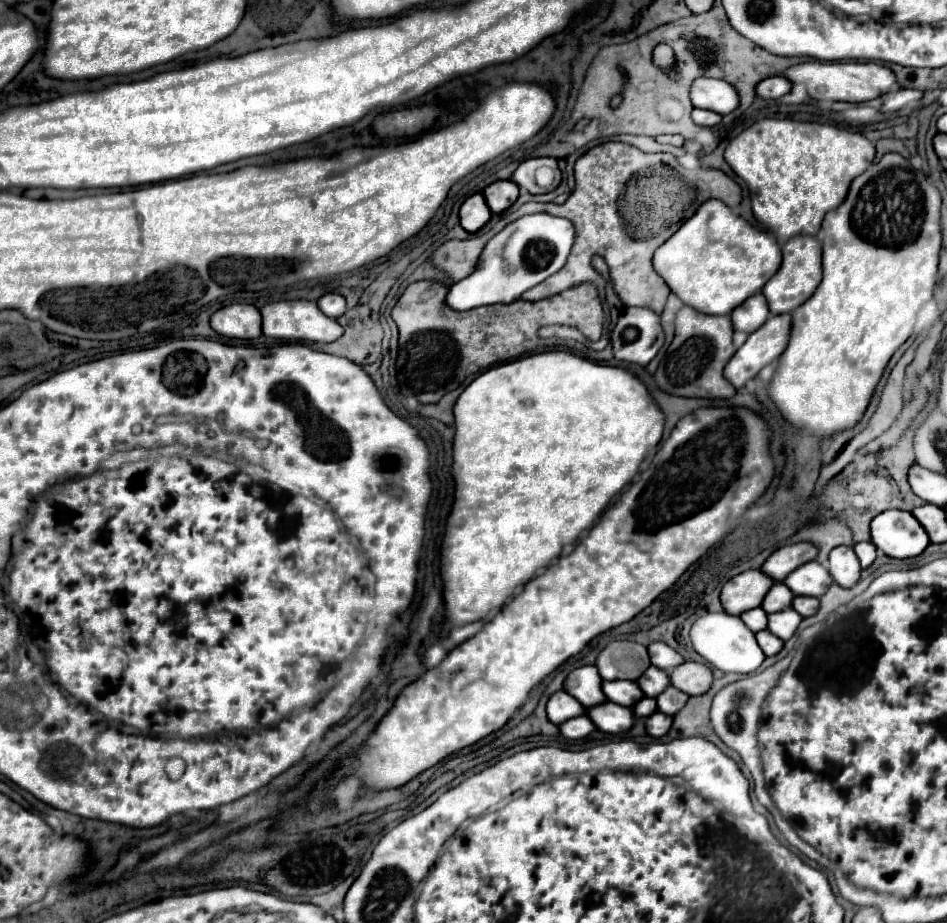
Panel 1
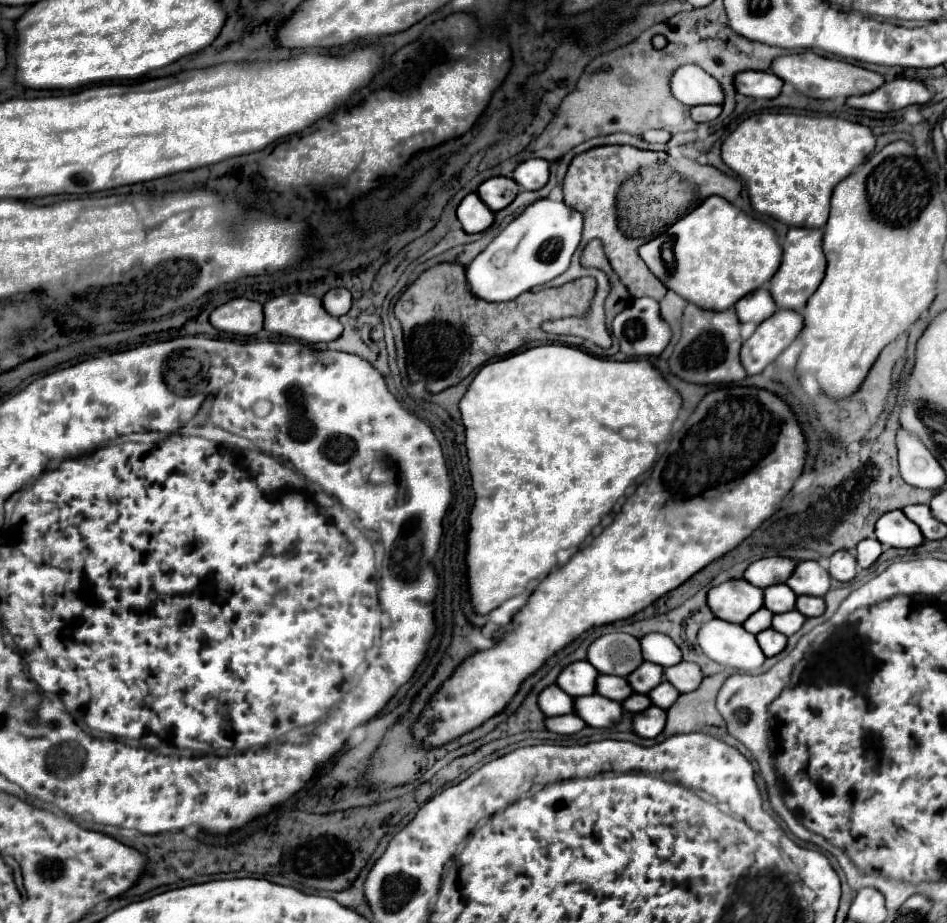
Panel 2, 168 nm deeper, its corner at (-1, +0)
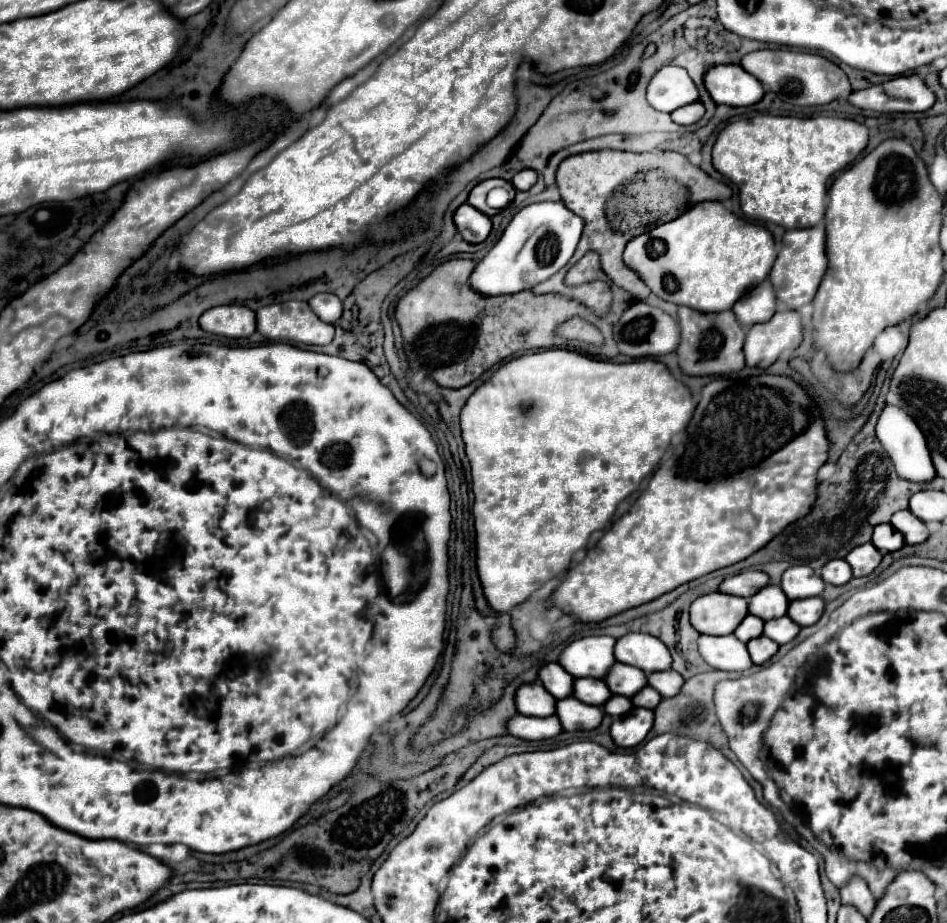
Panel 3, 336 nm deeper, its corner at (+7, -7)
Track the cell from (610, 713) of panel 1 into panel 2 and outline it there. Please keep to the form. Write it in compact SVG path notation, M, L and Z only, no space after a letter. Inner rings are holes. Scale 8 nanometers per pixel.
M591 694L575 700L575 714L593 728L609 728L621 722L623 706L619 702L607 700L605 696Z

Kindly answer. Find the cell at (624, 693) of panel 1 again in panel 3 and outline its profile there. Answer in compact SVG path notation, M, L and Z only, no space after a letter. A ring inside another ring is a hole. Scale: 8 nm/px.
M575 679L573 697L587 705L603 705L611 697L611 691L603 683L603 679Z

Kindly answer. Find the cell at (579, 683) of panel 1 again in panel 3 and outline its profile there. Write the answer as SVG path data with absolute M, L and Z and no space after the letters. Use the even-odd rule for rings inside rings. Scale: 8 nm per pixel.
M547 663L539 669L539 681L541 685L555 697L555 699L565 699L571 695L571 687L573 687L573 677L567 675L567 671L563 671L563 667L559 663Z

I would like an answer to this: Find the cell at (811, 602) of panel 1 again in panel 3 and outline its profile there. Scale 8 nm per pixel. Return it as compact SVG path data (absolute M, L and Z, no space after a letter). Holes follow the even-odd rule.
M823 597L799 599L799 601L791 601L791 603L789 603L787 615L789 615L795 623L799 623L801 627L807 627L807 625L813 625L813 623L819 621L819 617L823 615L823 607L825 607Z

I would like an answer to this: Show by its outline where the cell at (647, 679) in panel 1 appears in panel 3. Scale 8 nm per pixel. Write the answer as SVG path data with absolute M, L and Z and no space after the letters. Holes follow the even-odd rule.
M615 663L615 667L607 671L605 683L613 695L633 697L637 691L641 691L647 685L647 675L641 669L635 669L631 665Z

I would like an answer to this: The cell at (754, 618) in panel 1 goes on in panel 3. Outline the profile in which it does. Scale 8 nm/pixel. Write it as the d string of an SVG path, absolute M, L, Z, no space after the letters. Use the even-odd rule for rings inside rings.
M747 615L747 617L741 621L741 625L735 629L735 637L737 637L739 641L747 643L747 641L763 635L763 623L765 623L765 621L759 619L759 617L755 617L755 615Z

